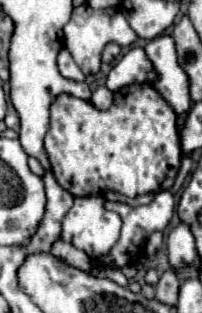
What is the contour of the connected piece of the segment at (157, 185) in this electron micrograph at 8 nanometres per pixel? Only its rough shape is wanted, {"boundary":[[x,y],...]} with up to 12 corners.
{"boundary":[[149,85],[59,95],[45,151],[75,197],[173,187],[177,115]]}

